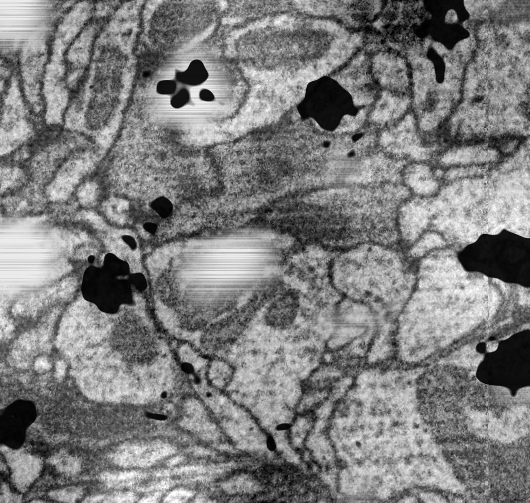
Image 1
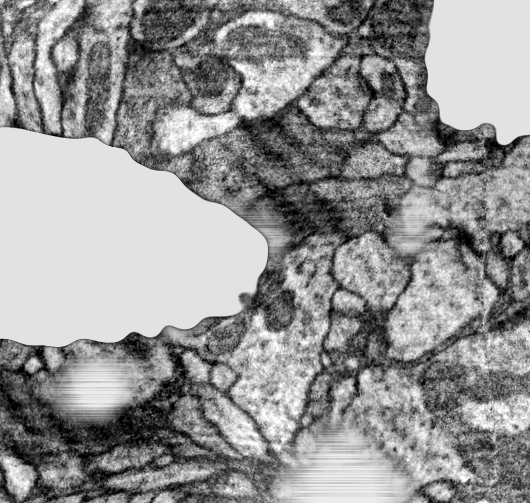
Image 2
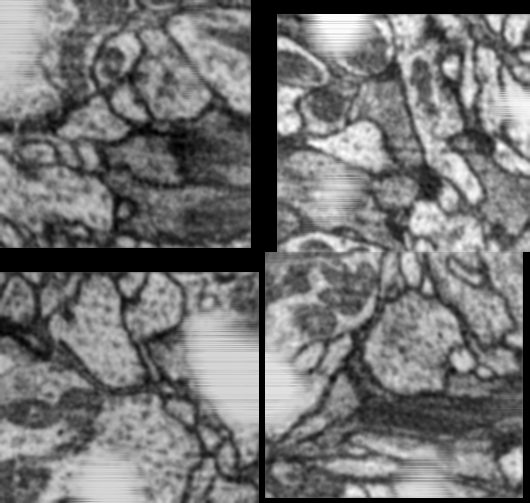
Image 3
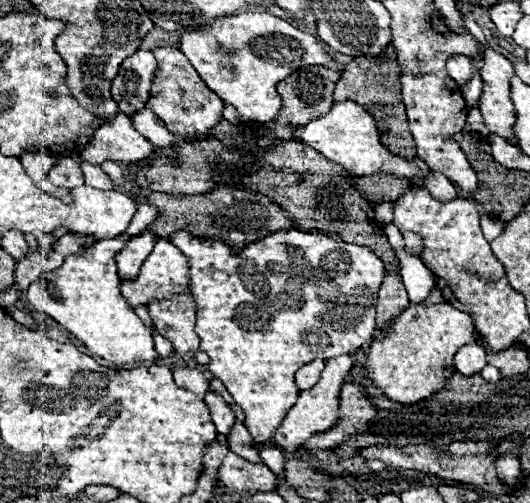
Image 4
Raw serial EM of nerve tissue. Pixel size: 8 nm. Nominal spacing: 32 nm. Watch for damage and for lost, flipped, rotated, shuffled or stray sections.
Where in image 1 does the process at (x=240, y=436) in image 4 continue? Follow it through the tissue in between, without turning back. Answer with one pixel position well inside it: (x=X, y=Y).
(x=299, y=428)

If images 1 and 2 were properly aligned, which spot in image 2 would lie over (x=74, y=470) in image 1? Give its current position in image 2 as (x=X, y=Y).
(x=70, y=479)

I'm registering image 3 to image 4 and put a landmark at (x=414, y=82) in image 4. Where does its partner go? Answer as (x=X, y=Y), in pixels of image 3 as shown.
(x=417, y=91)

